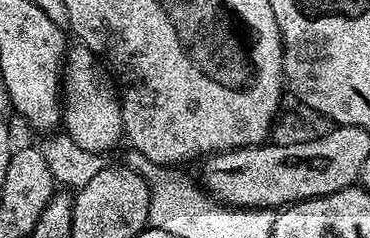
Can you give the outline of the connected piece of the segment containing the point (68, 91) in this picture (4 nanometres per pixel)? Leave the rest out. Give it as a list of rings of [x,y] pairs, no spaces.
[[[80,44],[70,45],[63,59],[63,130],[79,148],[102,155],[123,138],[121,100],[114,75],[106,69],[98,55],[92,54],[88,48]]]

